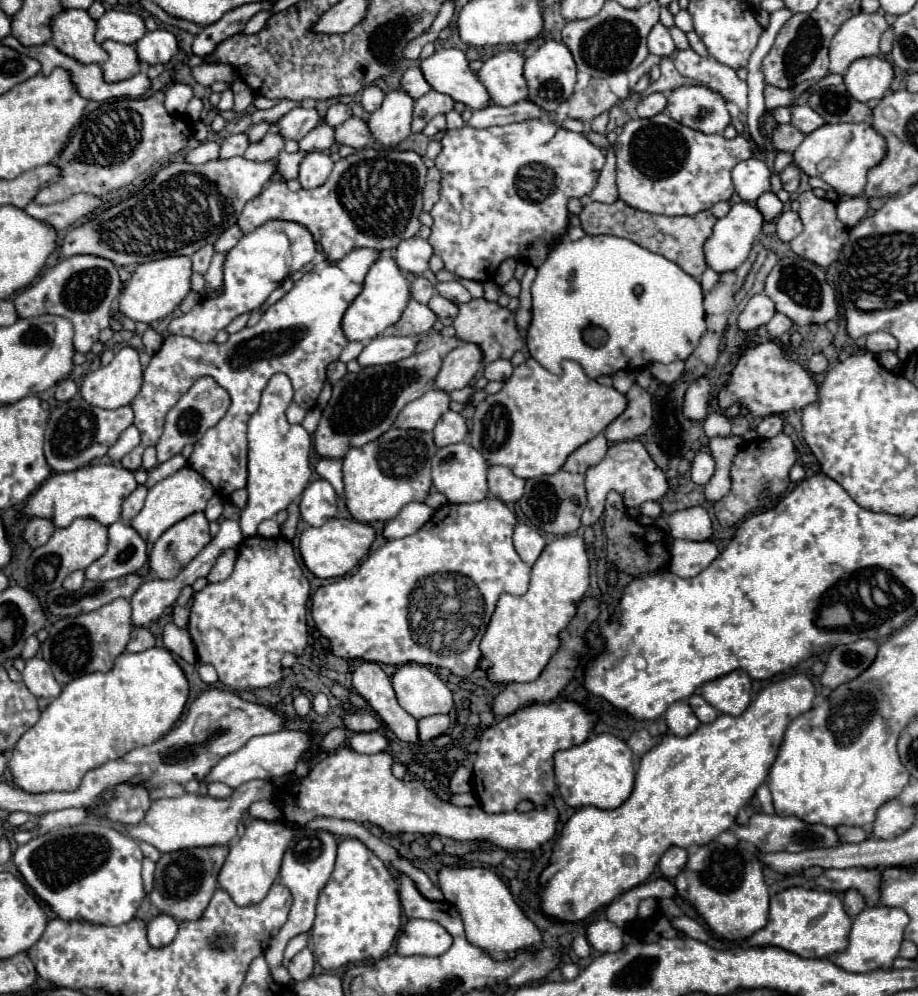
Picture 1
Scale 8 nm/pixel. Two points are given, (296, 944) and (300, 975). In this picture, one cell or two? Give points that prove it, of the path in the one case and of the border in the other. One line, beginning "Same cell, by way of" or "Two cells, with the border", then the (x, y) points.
Two cells, with the border (287, 968), (291, 959), (299, 951), (309, 947)

